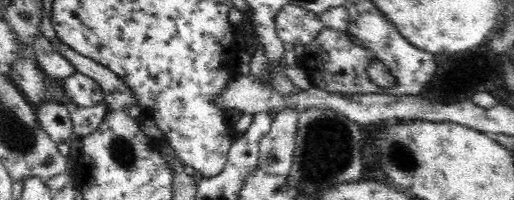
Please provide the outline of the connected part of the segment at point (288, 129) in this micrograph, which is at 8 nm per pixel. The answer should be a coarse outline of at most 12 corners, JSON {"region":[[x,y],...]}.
{"region":[[276,112],[260,140],[259,168],[284,176],[292,169],[300,112]]}

